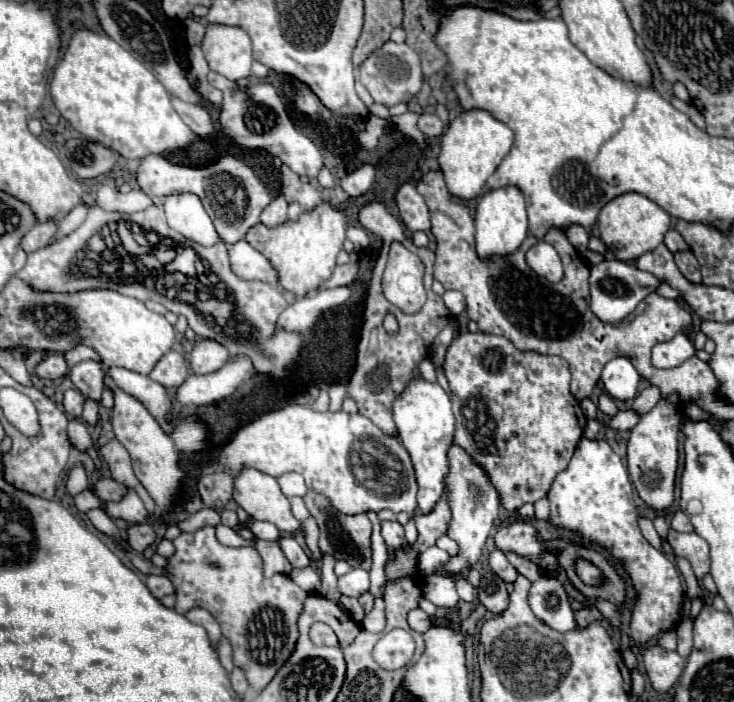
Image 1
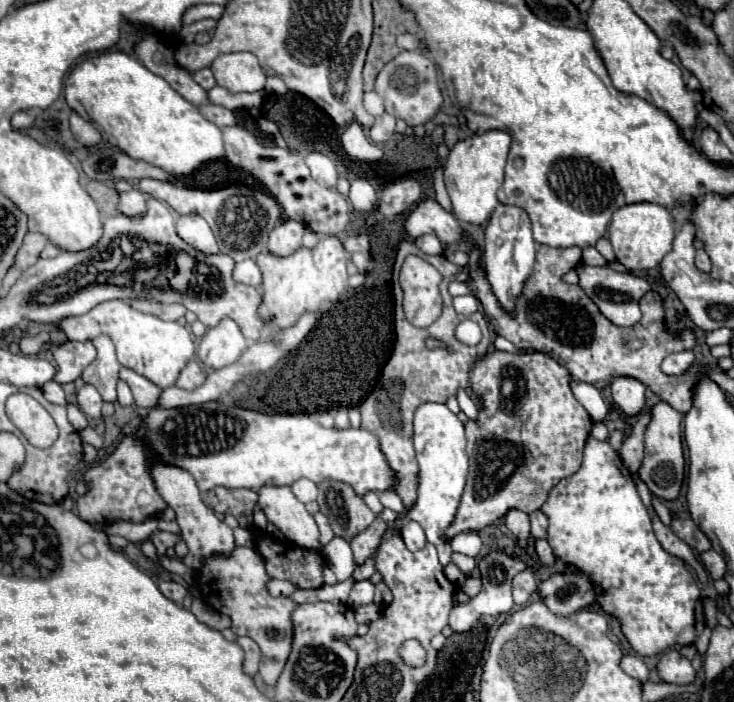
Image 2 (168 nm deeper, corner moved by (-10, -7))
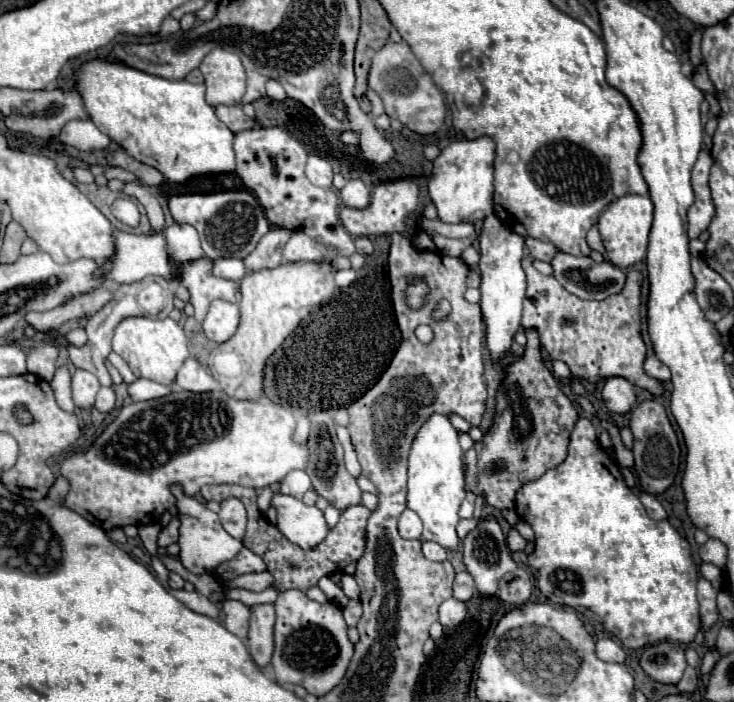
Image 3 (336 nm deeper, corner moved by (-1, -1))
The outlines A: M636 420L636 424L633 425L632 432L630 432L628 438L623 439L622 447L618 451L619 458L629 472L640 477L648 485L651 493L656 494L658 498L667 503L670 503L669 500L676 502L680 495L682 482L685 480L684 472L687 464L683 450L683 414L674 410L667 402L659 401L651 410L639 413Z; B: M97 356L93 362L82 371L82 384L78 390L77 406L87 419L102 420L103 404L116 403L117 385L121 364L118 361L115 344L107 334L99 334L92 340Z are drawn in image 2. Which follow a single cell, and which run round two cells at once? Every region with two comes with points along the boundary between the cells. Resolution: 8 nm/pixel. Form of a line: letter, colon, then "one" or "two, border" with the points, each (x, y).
A: two, border (650, 410), (649, 422), (643, 436), (643, 458), (636, 474)
B: two, border (82, 383), (91, 383), (105, 401)

